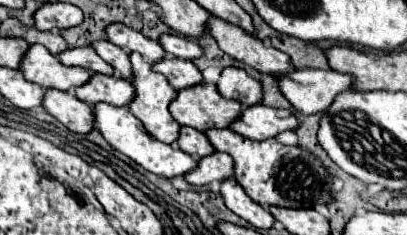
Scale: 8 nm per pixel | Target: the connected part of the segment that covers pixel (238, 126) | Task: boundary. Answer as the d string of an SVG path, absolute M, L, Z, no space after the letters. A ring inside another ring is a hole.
M263 104L243 108L241 118L231 124L231 130L251 140L275 138L285 130L297 130L297 128L299 128L299 122L289 110L269 108Z

